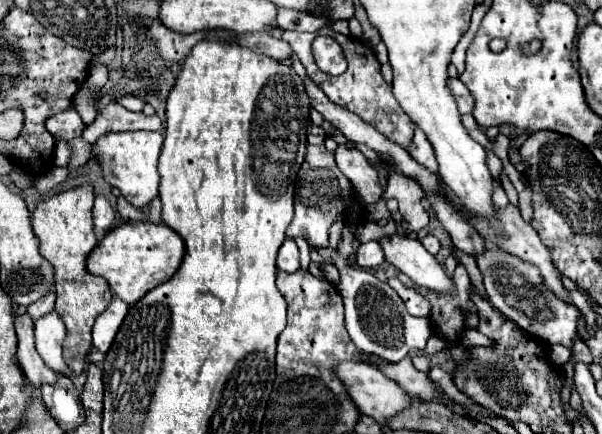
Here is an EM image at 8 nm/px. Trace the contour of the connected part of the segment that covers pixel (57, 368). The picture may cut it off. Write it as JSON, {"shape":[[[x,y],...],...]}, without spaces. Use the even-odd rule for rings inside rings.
{"shape":[[[51,311],[49,315],[43,315],[35,321],[35,339],[37,339],[37,351],[47,367],[51,367],[55,373],[69,375],[69,369],[61,355],[61,345],[65,339],[65,325],[61,323],[61,317]]]}

